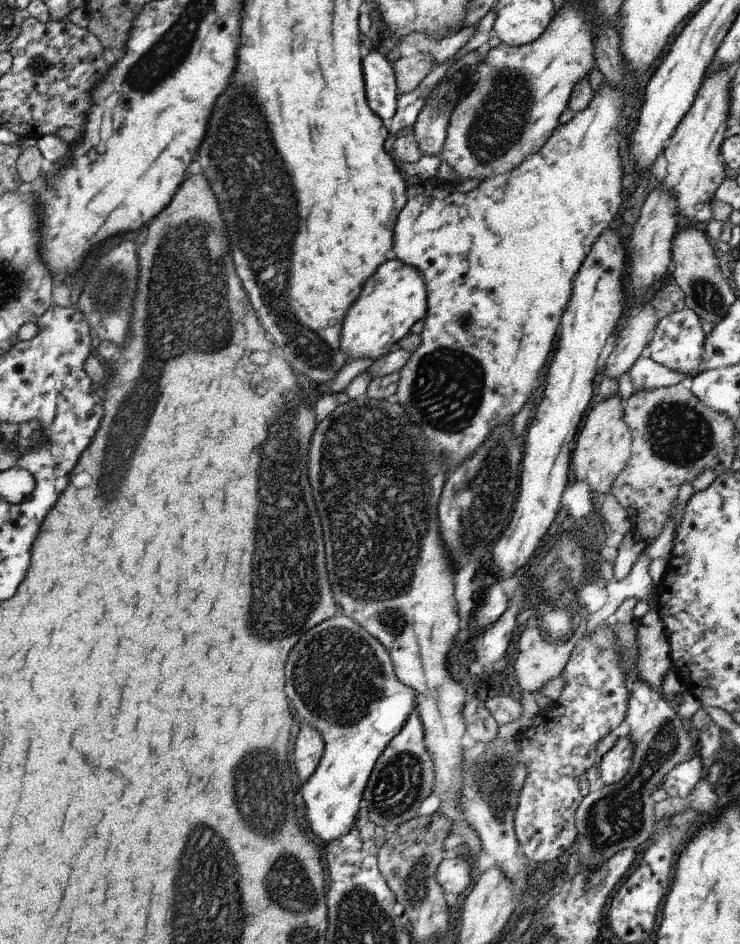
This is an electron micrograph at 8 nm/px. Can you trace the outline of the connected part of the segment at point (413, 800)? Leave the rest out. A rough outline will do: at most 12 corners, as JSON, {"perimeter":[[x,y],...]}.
{"perimeter":[[417,711],[378,756],[362,800],[382,829],[434,785]]}

